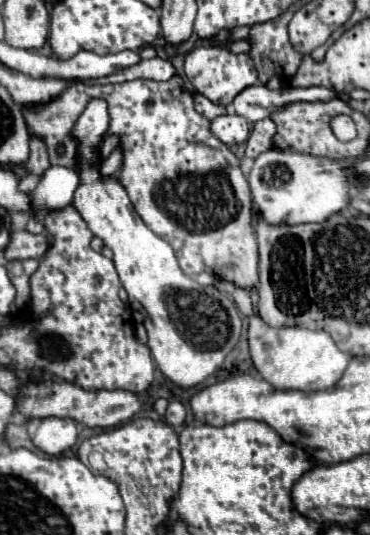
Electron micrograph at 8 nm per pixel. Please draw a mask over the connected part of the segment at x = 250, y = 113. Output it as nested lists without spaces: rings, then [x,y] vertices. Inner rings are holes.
[[[259,83],[249,85],[247,89],[243,89],[243,93],[239,93],[239,97],[235,97],[233,111],[245,117],[247,121],[255,123],[265,117],[271,117],[271,113],[293,101],[329,101],[333,97],[337,97],[335,91],[327,87],[307,87],[307,89],[289,87],[271,91]]]

